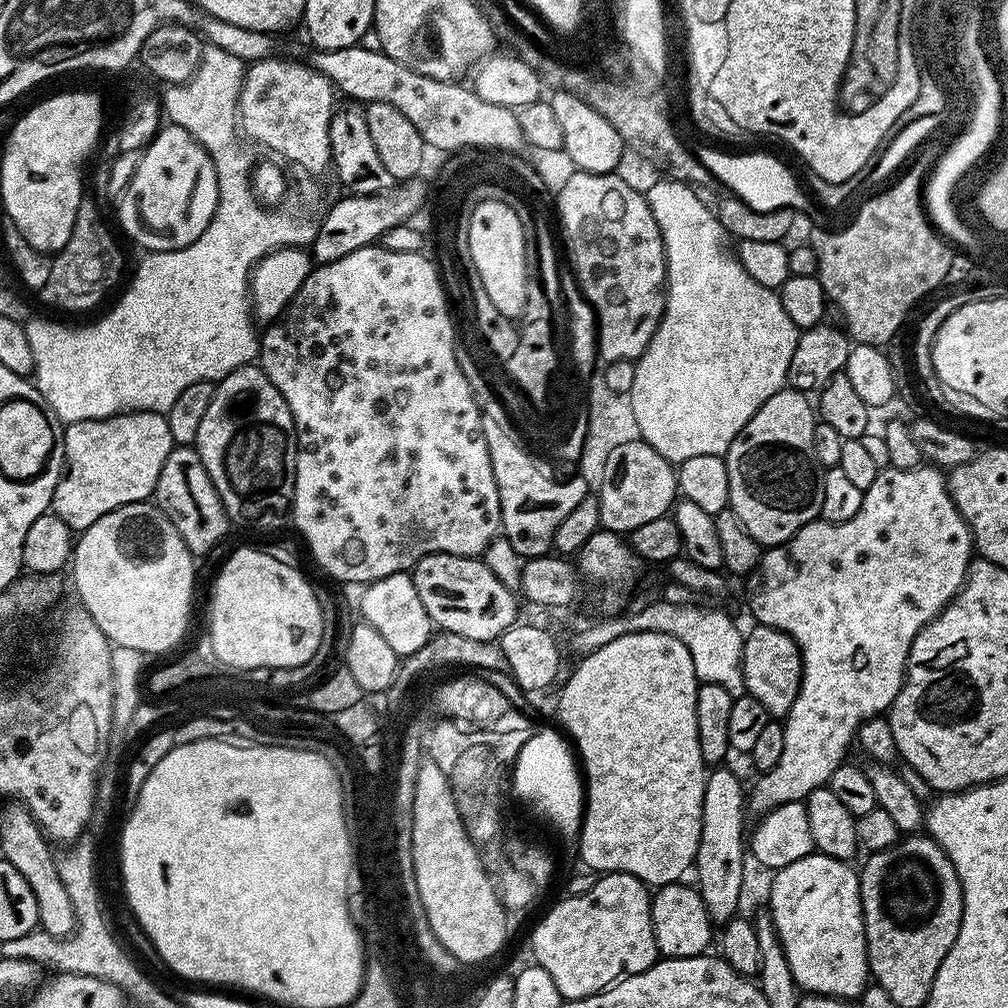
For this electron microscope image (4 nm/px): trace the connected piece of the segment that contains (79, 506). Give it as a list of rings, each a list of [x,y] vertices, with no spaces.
[[[122,412],[101,420],[83,420],[64,429],[64,472],[52,495],[50,511],[66,526],[83,530],[102,514],[127,504],[143,504],[155,493],[158,474],[173,450],[167,415]]]

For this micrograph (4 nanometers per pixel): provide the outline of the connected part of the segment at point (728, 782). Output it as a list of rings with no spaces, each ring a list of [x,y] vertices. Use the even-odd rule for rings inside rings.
[[[716,766],[707,773],[704,781],[704,801],[702,802],[702,834],[696,851],[695,887],[698,889],[702,902],[706,906],[706,914],[712,919],[713,925],[722,926],[730,922],[732,917],[741,911],[740,895],[744,892],[744,856],[746,860],[746,828],[744,832],[744,808],[746,812],[746,788],[728,769],[728,766]]]

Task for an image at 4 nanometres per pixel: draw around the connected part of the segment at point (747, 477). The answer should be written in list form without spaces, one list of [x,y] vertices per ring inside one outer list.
[[[785,386],[766,398],[754,418],[750,418],[750,422],[746,422],[743,430],[736,435],[726,453],[730,474],[729,505],[761,546],[787,544],[799,528],[817,519],[822,510],[825,469],[818,462],[818,454],[814,454],[814,426],[818,423],[818,416],[813,401],[811,404],[807,398],[803,391],[791,386]]]

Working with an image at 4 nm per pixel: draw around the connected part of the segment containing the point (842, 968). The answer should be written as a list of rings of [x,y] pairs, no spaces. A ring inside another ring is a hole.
[[[819,854],[798,858],[798,862],[790,862],[790,866],[773,875],[776,877],[768,892],[767,908],[782,942],[782,950],[786,950],[786,962],[790,962],[790,974],[794,974],[796,987],[814,996],[836,996],[849,1002],[861,996],[870,984],[860,877],[857,869],[852,867],[851,863]]]

